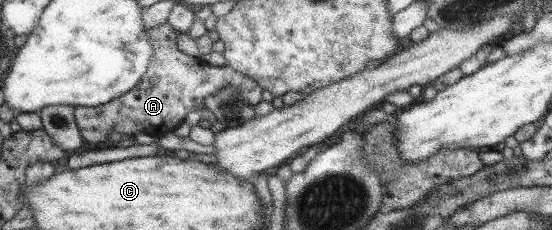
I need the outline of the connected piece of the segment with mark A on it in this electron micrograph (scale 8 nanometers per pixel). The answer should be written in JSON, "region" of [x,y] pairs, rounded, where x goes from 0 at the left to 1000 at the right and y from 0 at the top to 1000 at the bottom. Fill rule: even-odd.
{"region":[[[303,96],[268,126],[270,178],[277,187],[281,239],[268,283],[268,309],[237,400],[190,457],[136,470],[138,539],[158,635],[178,648],[174,622],[194,613],[197,583],[212,570],[234,583],[234,596],[243,596],[246,578],[266,578],[290,600],[303,574],[315,574],[328,543],[332,500],[339,509],[339,491],[368,461],[368,439],[375,422],[408,378],[426,387],[426,422],[437,430],[444,457],[462,461],[475,439],[476,378],[458,339],[437,322],[420,291],[411,283],[382,291],[380,278],[368,274],[364,291],[368,326],[361,326],[361,257],[342,248],[321,213],[322,139]]]}

